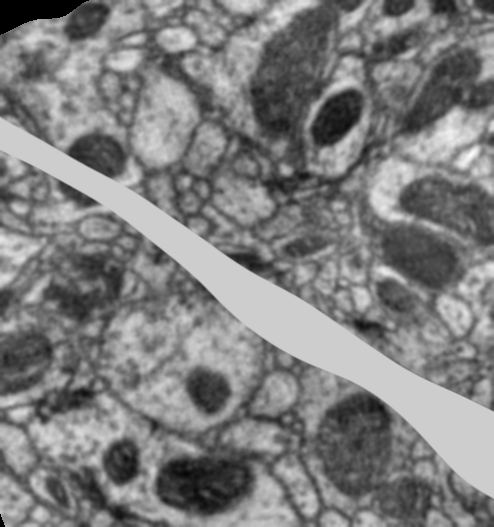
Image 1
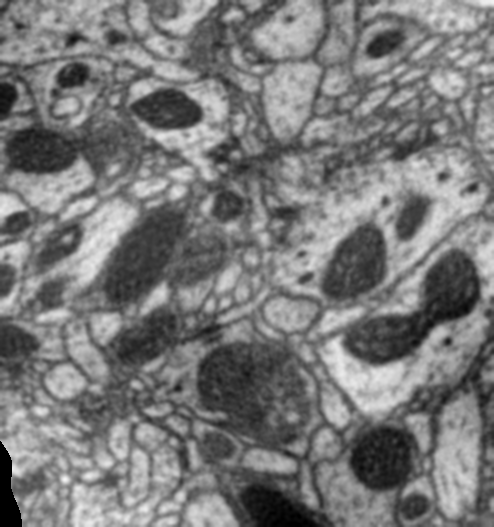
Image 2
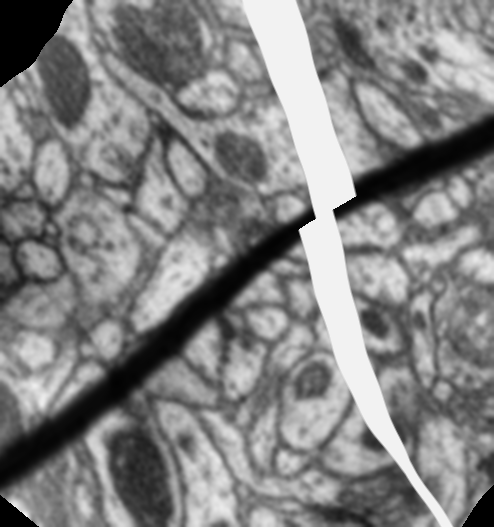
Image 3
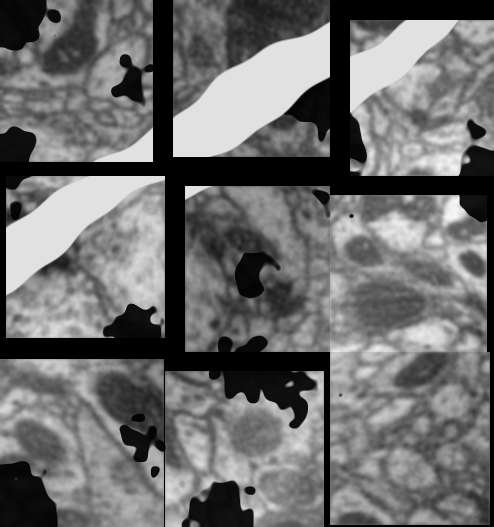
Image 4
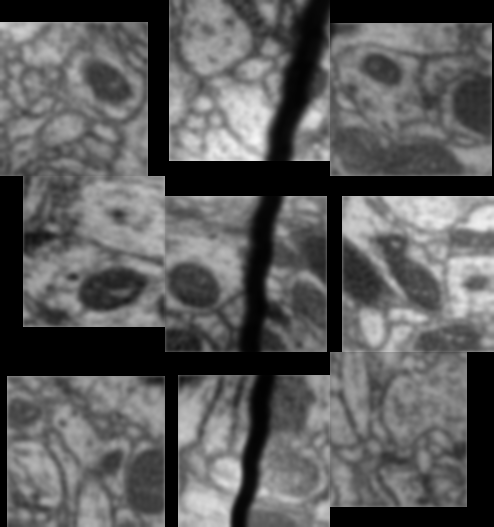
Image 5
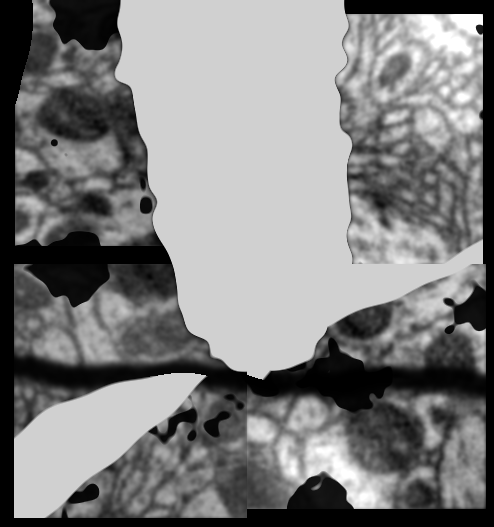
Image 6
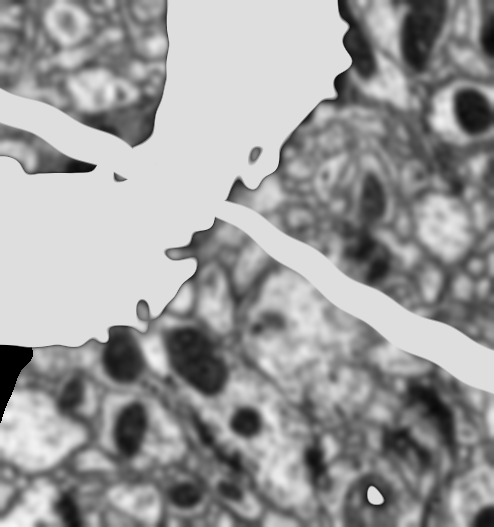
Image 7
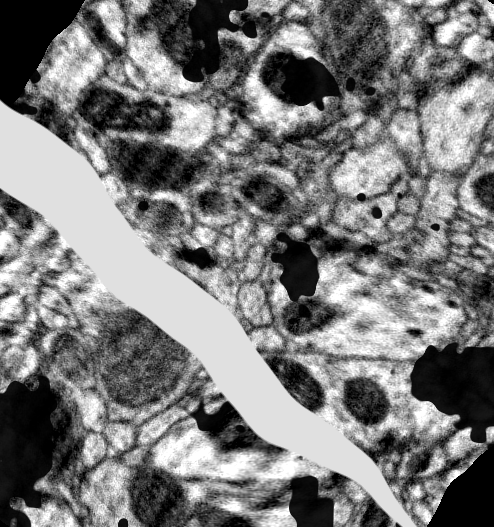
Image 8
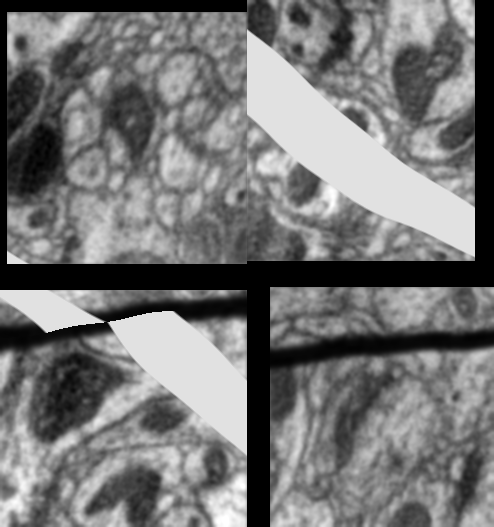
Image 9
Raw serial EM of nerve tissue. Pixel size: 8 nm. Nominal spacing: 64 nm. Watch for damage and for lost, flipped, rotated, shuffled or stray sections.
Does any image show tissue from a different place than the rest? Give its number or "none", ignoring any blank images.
3

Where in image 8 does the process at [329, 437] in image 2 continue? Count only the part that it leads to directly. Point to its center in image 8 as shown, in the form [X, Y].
[122, 438]

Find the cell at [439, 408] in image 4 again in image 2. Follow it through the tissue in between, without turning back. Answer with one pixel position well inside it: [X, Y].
[67, 380]

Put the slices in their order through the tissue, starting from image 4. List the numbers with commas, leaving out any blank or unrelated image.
4, 9, 7, 1, 8, 5, 6, 2

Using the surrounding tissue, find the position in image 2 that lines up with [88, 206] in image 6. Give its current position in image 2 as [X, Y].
[70, 237]

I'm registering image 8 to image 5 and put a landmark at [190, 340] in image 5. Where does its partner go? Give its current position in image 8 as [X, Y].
[276, 359]

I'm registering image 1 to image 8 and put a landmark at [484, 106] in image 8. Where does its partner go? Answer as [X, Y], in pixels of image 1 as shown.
[140, 87]

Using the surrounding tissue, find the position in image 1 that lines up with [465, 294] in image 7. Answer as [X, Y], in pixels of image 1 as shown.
[188, 203]

